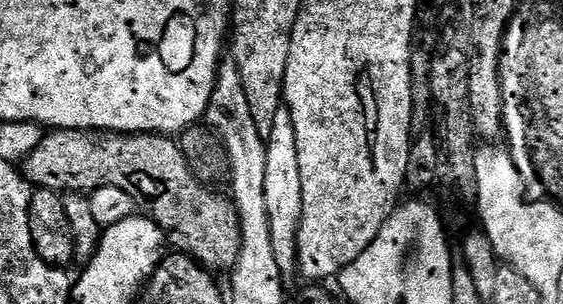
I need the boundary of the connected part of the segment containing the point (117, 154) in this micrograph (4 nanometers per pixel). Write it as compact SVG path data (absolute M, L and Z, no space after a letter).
M53 130L42 137L39 148L27 155L23 163L25 181L38 190L55 190L65 194L84 194L114 186L123 188L127 196L141 204L146 198L153 202L151 217L167 235L167 242L174 251L187 252L202 267L218 266L228 271L239 256L241 225L237 209L232 201L221 194L212 194L206 183L195 180L180 145L172 137L160 134L115 134L112 132L88 132L85 130Z

